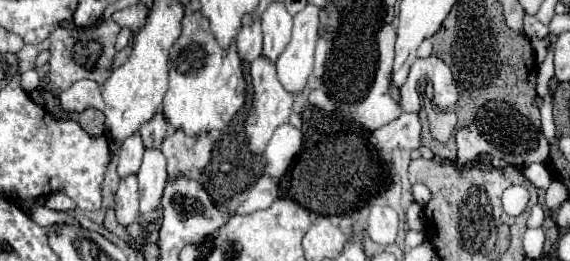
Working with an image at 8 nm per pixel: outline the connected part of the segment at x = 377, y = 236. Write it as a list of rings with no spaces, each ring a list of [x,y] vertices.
[[[373,206],[367,234],[377,244],[393,244],[399,228],[399,216],[389,206]]]

